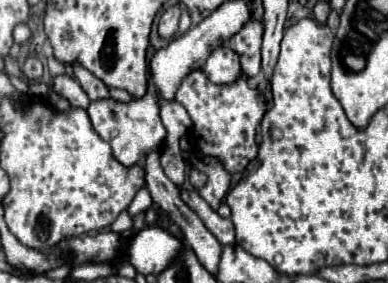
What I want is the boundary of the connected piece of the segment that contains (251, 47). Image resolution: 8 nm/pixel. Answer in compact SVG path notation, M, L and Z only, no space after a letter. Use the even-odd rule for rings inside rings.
M249 18L249 22L231 36L229 46L241 60L241 74L253 78L261 72L261 38L263 38L263 24Z

